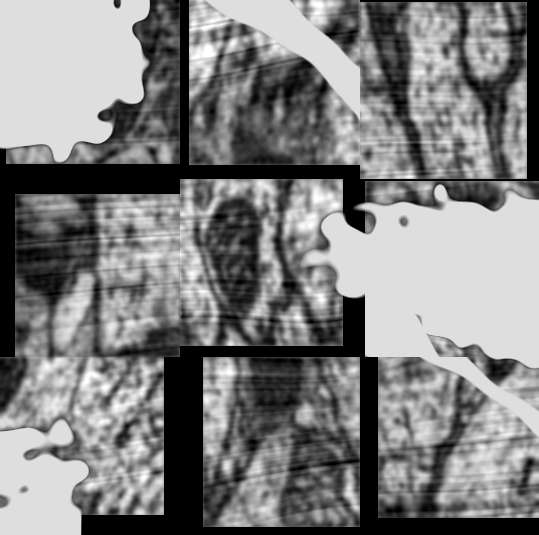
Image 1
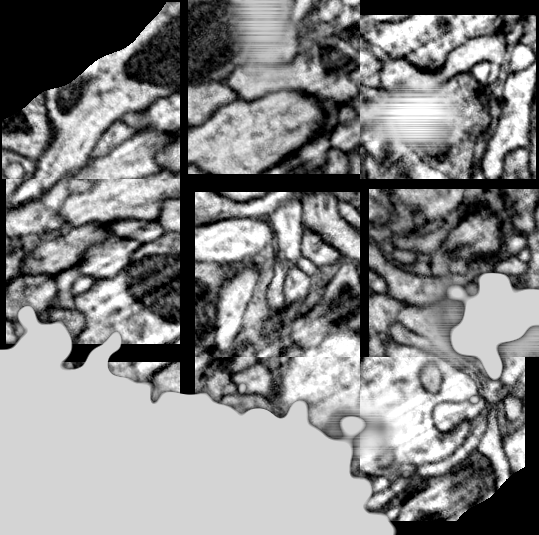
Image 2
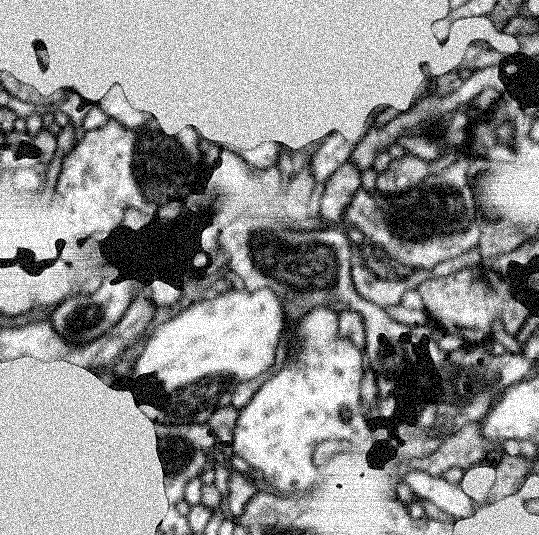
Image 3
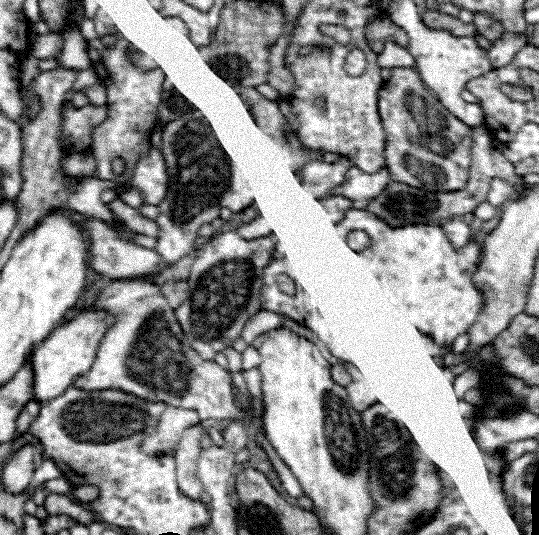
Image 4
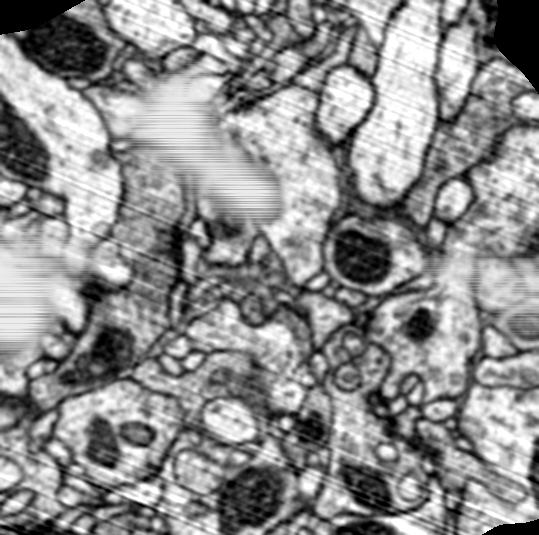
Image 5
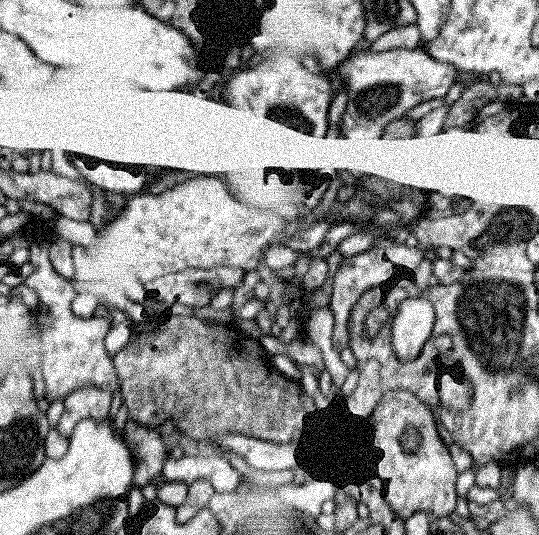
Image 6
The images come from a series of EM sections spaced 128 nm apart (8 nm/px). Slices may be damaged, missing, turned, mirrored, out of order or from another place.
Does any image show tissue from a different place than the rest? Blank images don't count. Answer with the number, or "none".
1

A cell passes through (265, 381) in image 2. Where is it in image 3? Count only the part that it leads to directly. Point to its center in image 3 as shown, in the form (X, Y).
(166, 291)

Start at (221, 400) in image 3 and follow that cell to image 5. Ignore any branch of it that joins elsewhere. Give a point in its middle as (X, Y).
(41, 132)

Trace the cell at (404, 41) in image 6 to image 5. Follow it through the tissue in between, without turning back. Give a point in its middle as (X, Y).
(494, 345)

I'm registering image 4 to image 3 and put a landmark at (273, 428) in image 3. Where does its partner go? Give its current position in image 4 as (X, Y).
(432, 307)

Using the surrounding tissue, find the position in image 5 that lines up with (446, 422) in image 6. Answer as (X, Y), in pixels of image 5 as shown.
(171, 465)

